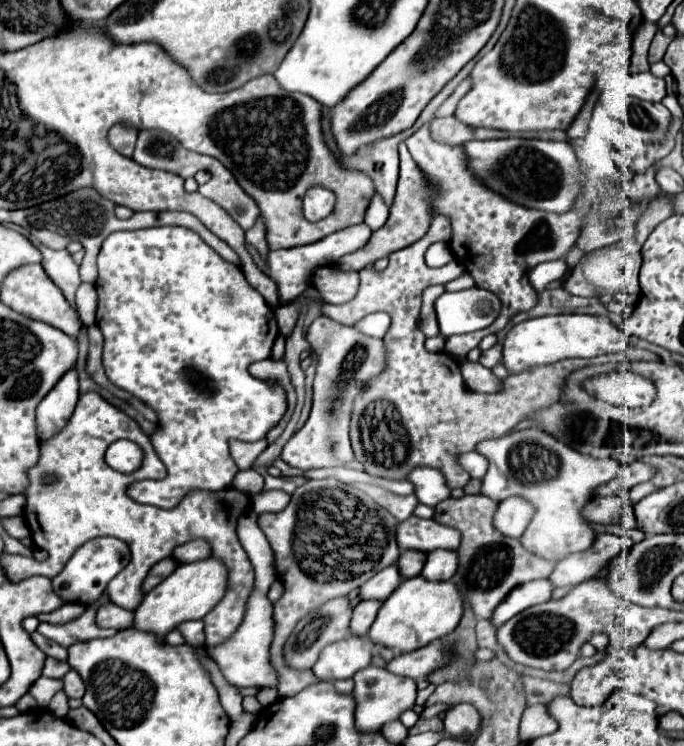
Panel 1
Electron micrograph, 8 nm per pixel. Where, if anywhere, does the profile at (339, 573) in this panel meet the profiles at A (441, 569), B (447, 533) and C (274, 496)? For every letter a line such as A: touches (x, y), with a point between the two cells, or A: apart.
A: apart
B: touches (395, 538)
C: touches (277, 511)

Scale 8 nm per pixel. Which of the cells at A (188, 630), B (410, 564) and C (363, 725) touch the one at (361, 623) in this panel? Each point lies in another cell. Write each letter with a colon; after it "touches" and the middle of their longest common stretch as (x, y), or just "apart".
A: apart
B: apart
C: apart

